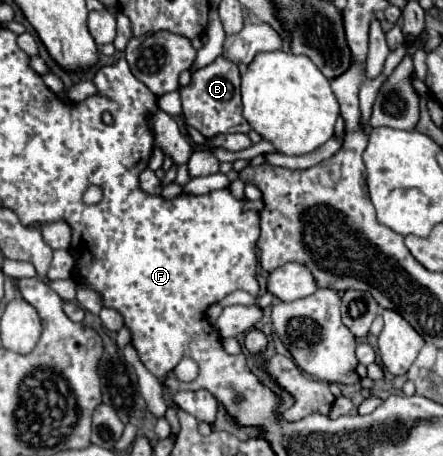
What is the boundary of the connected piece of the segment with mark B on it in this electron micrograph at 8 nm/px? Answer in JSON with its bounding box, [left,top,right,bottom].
[181,57,251,137]

